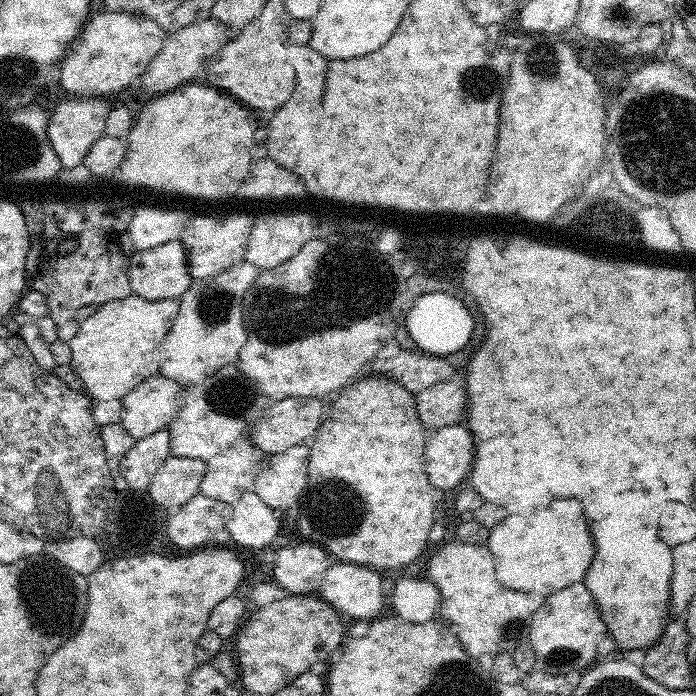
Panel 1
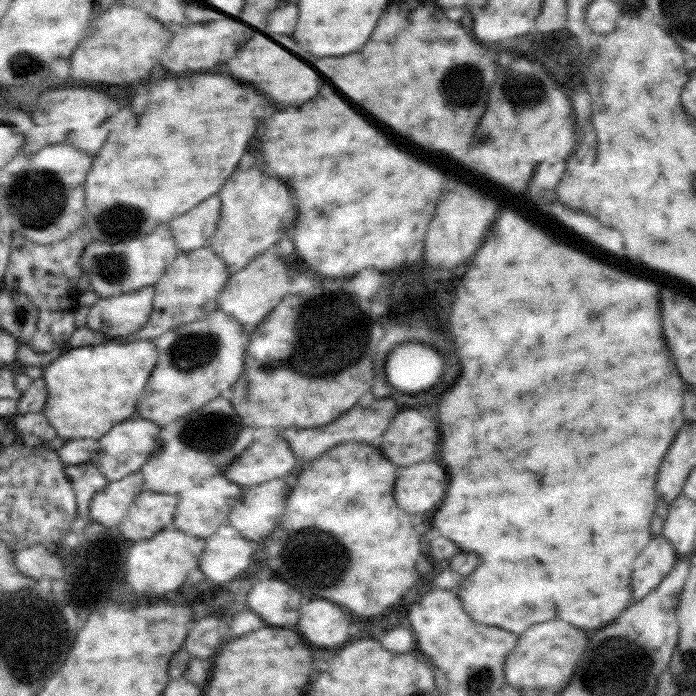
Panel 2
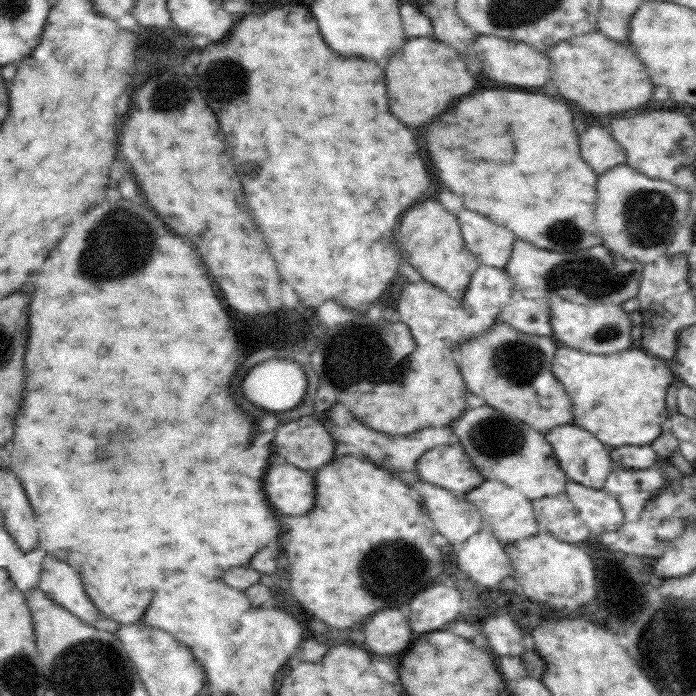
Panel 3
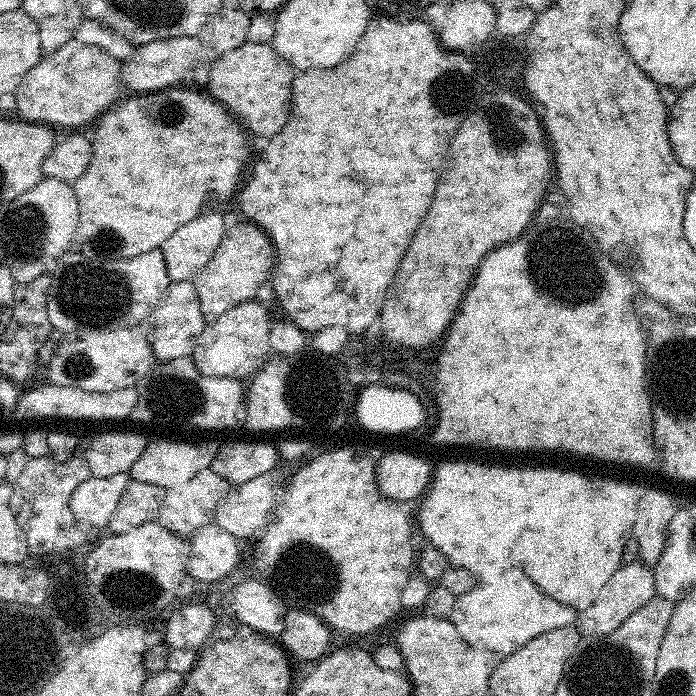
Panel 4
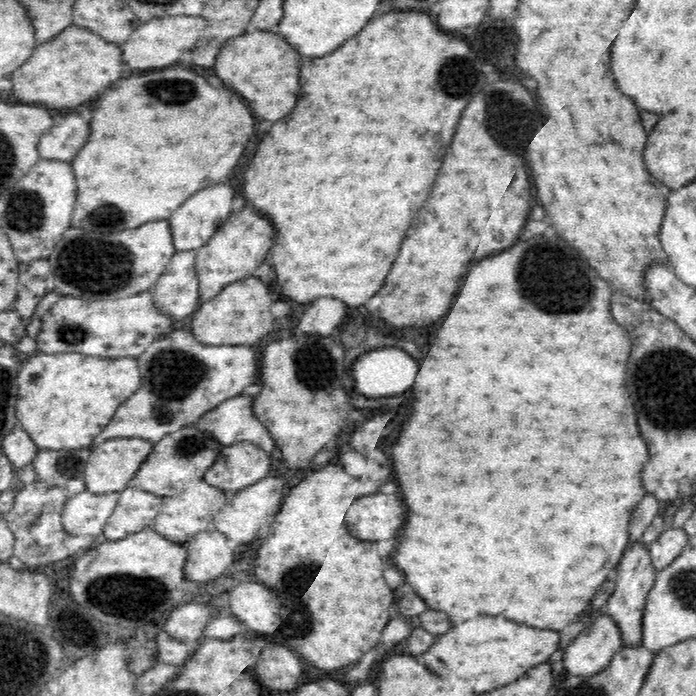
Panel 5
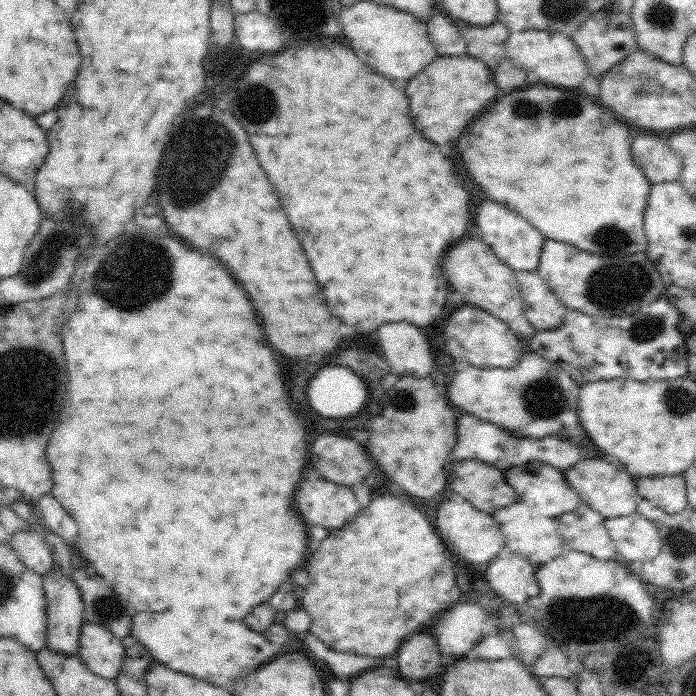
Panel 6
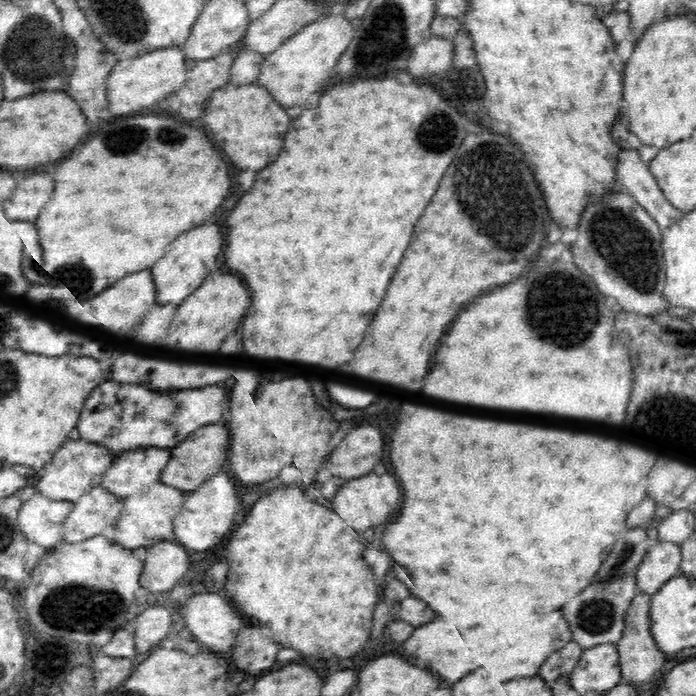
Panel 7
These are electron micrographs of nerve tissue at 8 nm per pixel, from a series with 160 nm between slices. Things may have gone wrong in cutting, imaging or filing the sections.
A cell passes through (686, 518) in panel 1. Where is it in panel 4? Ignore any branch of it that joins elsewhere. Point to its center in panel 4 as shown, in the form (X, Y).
(630, 589)

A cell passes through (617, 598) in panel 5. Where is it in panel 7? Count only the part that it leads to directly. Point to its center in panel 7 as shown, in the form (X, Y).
(639, 660)

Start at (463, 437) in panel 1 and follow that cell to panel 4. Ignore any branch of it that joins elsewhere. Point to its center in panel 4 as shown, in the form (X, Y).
(404, 473)

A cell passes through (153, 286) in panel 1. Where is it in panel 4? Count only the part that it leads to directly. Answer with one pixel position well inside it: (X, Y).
(91, 361)

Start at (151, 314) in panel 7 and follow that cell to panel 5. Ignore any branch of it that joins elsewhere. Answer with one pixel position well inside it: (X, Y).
(175, 294)

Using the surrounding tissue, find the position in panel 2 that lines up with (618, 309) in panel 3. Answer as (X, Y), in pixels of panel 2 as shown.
(79, 306)

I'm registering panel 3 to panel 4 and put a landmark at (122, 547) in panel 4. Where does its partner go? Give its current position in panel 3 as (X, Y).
(586, 560)

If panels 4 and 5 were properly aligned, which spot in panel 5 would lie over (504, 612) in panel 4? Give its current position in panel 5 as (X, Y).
(493, 639)

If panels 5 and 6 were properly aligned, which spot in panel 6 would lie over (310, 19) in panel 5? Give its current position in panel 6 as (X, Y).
(395, 35)

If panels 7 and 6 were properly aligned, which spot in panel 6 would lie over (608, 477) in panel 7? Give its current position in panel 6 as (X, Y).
(102, 492)

